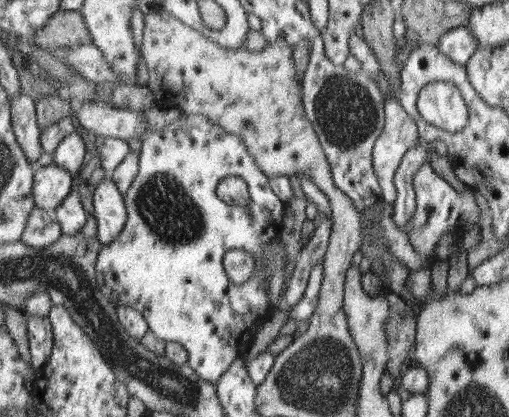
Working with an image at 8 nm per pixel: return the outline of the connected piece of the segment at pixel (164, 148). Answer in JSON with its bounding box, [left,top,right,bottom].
[95,113,283,384]

